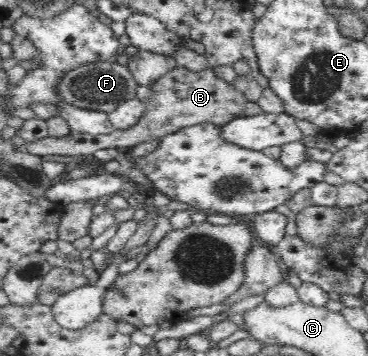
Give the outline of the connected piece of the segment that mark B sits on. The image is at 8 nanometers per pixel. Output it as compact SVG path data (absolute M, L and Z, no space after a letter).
M176 66L171 72L152 84L152 93L146 102L145 114L132 129L114 129L112 133L104 135L72 133L63 137L48 136L32 143L26 142L24 150L41 158L48 155L61 155L67 160L78 156L93 156L97 150L107 148L127 152L129 148L149 140L149 138L163 138L183 127L205 122L227 124L239 117L246 102L245 95L239 93L233 83L230 84L217 78L213 69L207 68L201 72L193 72Z

